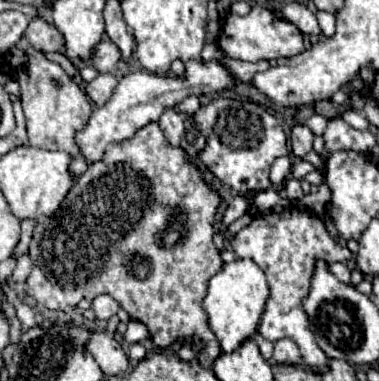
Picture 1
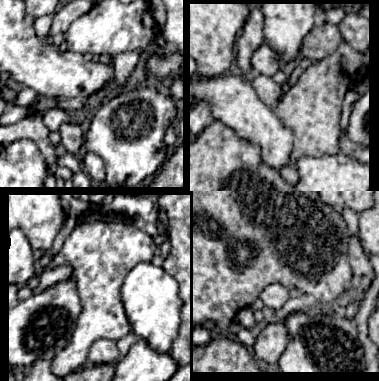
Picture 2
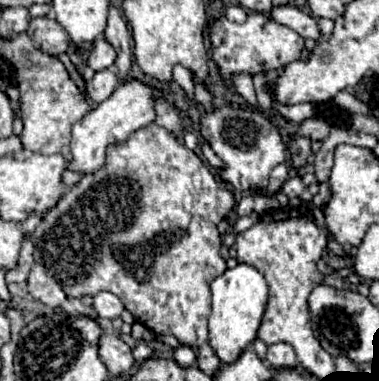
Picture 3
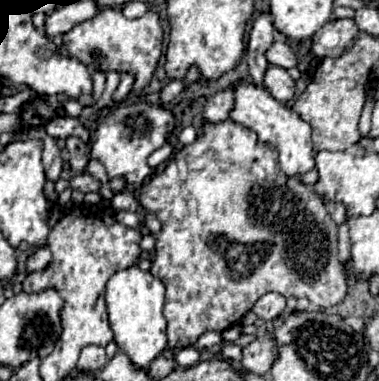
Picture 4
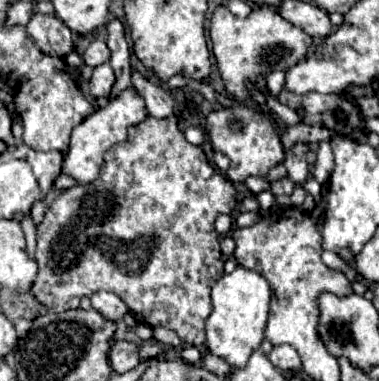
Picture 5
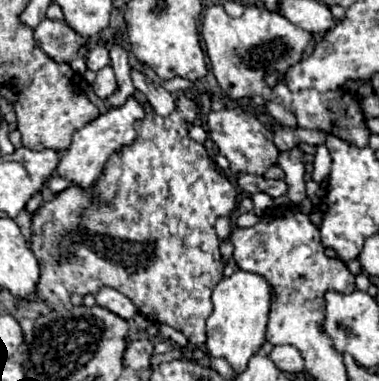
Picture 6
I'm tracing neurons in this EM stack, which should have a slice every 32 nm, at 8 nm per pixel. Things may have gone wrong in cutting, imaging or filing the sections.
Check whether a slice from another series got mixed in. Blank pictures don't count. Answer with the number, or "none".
none

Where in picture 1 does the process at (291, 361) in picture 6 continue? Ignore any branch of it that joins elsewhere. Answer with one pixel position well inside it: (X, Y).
(285, 352)

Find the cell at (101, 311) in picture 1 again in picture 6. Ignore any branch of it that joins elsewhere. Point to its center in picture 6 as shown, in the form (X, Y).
(117, 302)

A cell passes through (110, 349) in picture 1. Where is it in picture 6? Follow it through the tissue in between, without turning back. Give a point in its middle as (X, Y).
(140, 354)

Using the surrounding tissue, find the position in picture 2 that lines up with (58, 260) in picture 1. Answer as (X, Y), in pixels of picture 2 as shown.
(321, 251)

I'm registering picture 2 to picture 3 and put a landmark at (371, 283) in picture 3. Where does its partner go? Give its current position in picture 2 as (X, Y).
(16, 288)

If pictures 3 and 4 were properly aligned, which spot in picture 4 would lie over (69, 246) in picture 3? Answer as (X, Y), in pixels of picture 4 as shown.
(304, 244)

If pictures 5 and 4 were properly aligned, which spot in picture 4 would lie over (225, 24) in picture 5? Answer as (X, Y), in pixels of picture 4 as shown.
(149, 26)

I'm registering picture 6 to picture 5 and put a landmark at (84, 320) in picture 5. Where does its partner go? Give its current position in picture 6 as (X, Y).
(91, 319)

